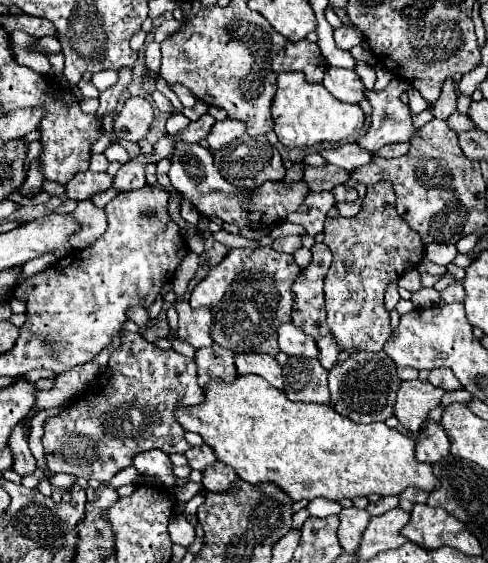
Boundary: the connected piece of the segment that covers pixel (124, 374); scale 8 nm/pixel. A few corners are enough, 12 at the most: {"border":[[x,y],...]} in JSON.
{"border":[[121,333],[105,375],[45,421],[51,475],[109,481],[185,453],[195,361]]}

